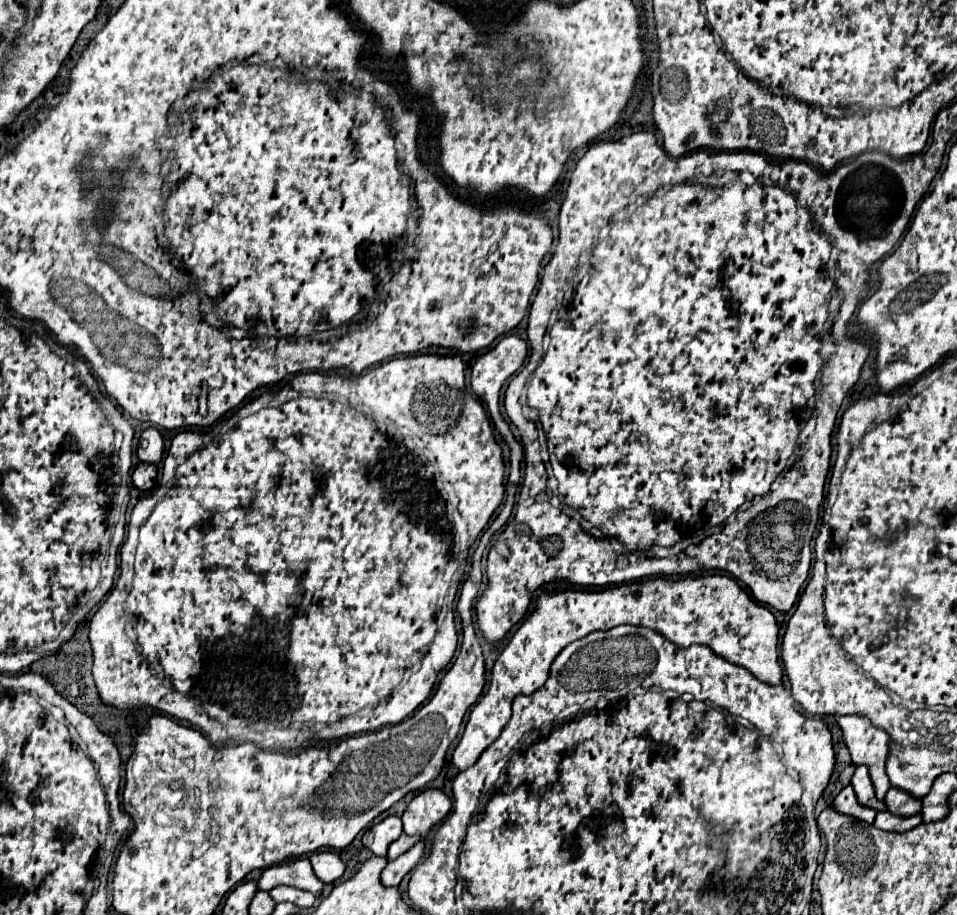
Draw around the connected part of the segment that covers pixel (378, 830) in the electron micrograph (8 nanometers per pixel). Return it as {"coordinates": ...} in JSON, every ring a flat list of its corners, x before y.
{"coordinates":[[386,816,382,822,374,824,366,830,362,844,378,856,386,856,388,844,394,842,402,834,402,820,398,816]]}

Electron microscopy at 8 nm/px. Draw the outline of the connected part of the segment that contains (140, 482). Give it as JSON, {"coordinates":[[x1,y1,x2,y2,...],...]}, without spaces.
{"coordinates":[[140,462,136,468,134,468,134,474,132,474,132,480,134,480,134,486,138,490,150,490,156,482,156,464,150,464,150,462]]}

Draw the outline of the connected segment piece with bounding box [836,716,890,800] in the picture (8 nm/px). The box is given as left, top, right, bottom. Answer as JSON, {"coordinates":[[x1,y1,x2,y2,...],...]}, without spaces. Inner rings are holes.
{"coordinates":[[836,716,842,732,844,732,844,742,846,746,850,748,850,754,852,754,852,762,856,766,860,764,866,764,870,768,870,778,874,782,874,788,876,788,876,798,884,798,884,794,890,790,890,782,888,782,888,776,886,776,886,758,888,758,888,750,890,750,890,738,884,730,878,730,874,728,866,718,862,716]]}

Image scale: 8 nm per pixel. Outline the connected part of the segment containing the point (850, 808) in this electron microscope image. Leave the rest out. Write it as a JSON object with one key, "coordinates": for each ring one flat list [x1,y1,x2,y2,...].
{"coordinates":[[848,784,836,798,834,798,834,808,842,814,852,814,854,818,860,818,864,822,874,822,876,810,868,810,868,806,860,806,860,802,856,802,856,792,852,790,852,784]]}

